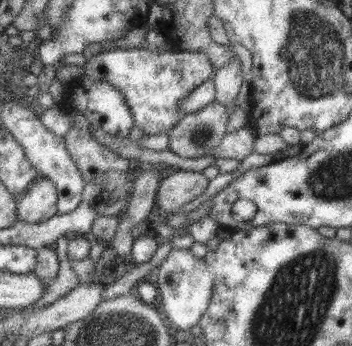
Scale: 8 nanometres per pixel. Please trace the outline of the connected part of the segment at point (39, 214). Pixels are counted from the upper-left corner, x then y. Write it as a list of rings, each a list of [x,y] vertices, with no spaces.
[[[45,177],[34,180],[16,202],[17,219],[24,223],[40,223],[57,214],[56,188]]]

